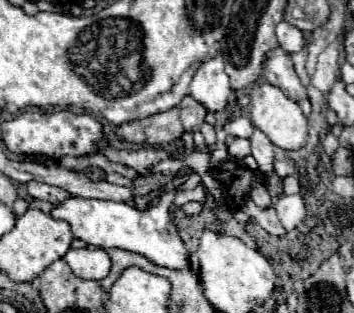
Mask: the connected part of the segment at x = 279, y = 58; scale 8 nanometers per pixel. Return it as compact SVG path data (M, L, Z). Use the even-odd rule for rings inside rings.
M281 48L269 52L269 56L267 56L265 64L263 64L263 76L265 76L265 80L269 84L277 86L291 100L299 102L299 100L307 98L305 86L299 82L289 54L283 52Z

